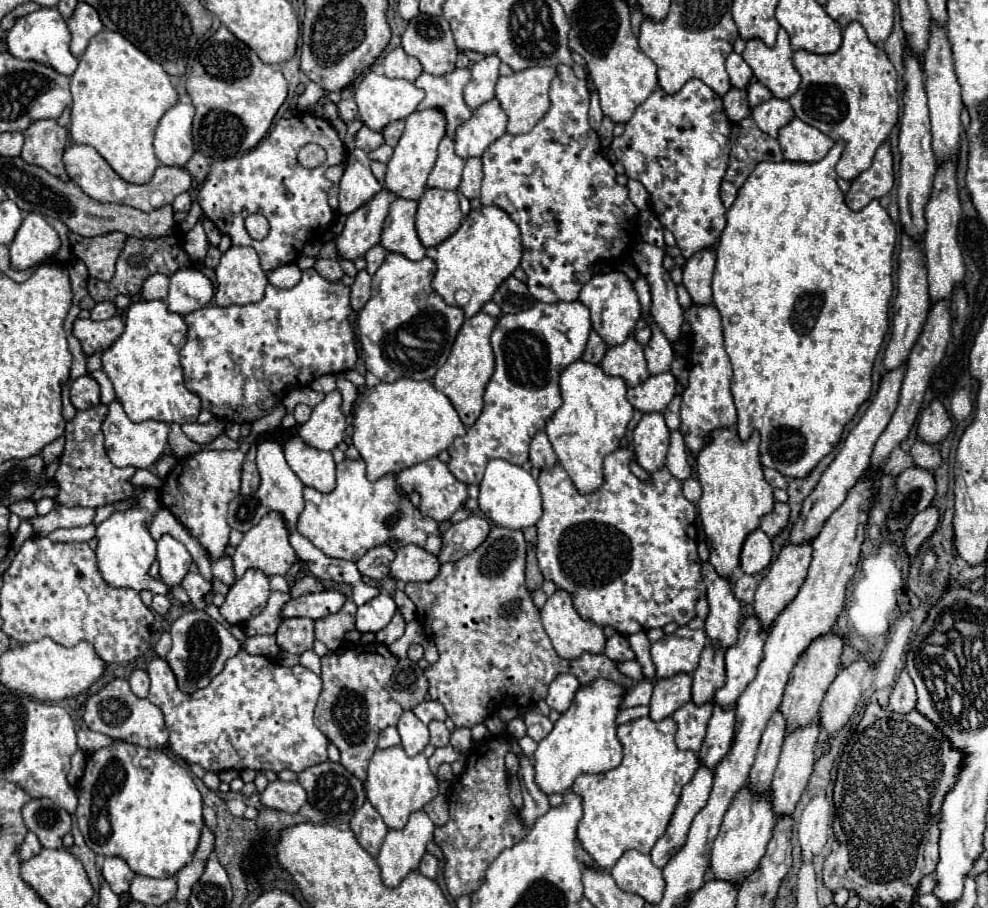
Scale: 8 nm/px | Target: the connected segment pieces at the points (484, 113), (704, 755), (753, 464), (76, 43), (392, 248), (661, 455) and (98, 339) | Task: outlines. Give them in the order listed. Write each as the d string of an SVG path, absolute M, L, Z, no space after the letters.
M497 99L487 101L485 105L473 109L473 117L457 129L455 135L455 153L461 159L481 157L485 149L505 135L507 117L497 105Z
M713 703L713 717L709 721L707 735L705 735L703 747L699 751L699 759L707 767L713 769L731 749L731 743L735 737L735 721L737 721L735 717L737 717L735 705L721 707L721 705Z
M731 429L715 431L711 435L711 443L707 443L697 455L697 479L703 487L697 507L711 553L709 563L715 567L719 577L729 579L733 569L739 567L739 557L747 535L759 527L761 517L769 515L775 505L773 489L763 479L757 433L753 433L749 441L741 441Z
M79 3L73 17L67 21L69 25L69 31L73 35L71 39L71 53L75 57L83 55L83 51L87 49L87 43L93 35L97 35L101 29L103 29L103 23L97 15L97 11L87 5L87 3Z
M397 197L391 203L379 243L387 253L401 253L411 261L421 261L425 257L427 249L421 245L415 231L415 213L415 201L405 201Z
M647 413L633 431L633 451L637 463L647 473L657 473L665 465L669 447L669 429L661 413Z
M119 315L109 317L107 321L91 321L77 319L73 323L73 335L81 341L85 355L89 357L95 351L103 351L115 343L115 339L123 333L123 321Z

